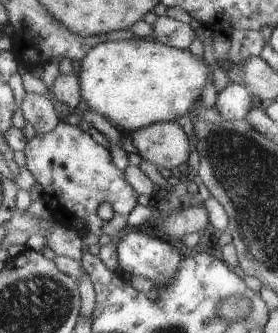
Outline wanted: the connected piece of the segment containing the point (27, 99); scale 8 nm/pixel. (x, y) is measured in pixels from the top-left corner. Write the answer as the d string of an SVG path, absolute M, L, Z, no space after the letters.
M26 92L20 104L20 110L27 124L31 124L38 134L52 131L60 121L54 102L45 95Z

